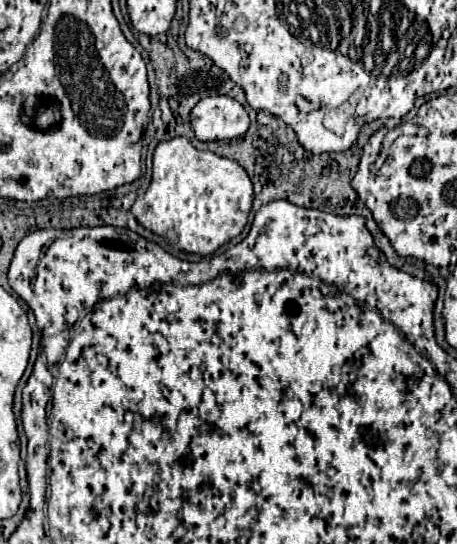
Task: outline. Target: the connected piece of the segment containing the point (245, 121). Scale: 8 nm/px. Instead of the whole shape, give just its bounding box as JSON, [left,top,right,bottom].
[190,96,250,142]

